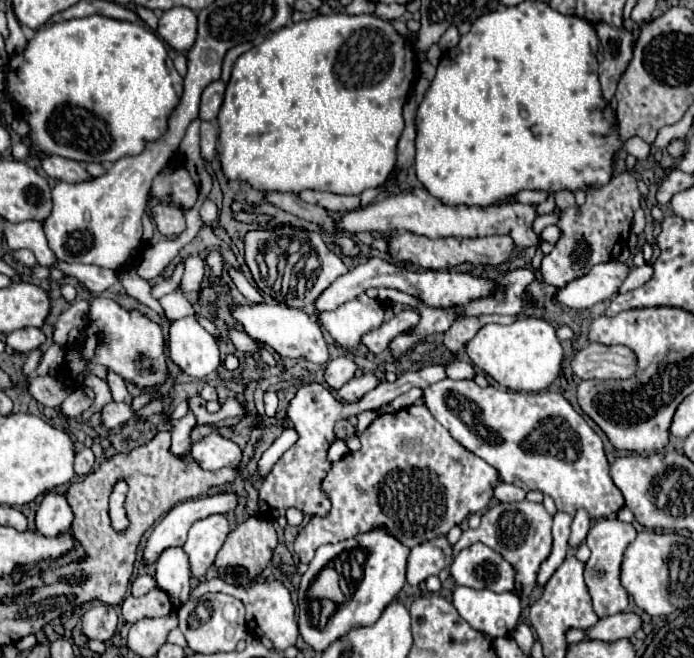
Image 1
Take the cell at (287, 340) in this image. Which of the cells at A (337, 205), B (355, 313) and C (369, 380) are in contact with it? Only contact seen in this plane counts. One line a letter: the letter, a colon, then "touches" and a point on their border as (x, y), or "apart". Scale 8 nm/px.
A: apart
B: touches (315, 320)
C: apart

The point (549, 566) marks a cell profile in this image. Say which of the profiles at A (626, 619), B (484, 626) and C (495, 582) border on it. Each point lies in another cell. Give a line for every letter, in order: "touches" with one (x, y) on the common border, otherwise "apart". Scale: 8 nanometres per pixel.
A: apart
B: apart
C: apart

